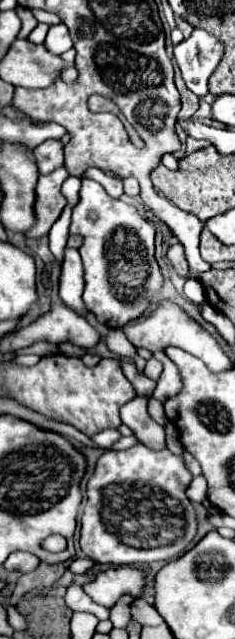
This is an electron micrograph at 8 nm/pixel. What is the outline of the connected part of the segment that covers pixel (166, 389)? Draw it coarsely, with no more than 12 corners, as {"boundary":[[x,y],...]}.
{"boundary":[[160,351],[154,357],[164,365],[154,395],[166,401],[182,387],[178,367]]}

